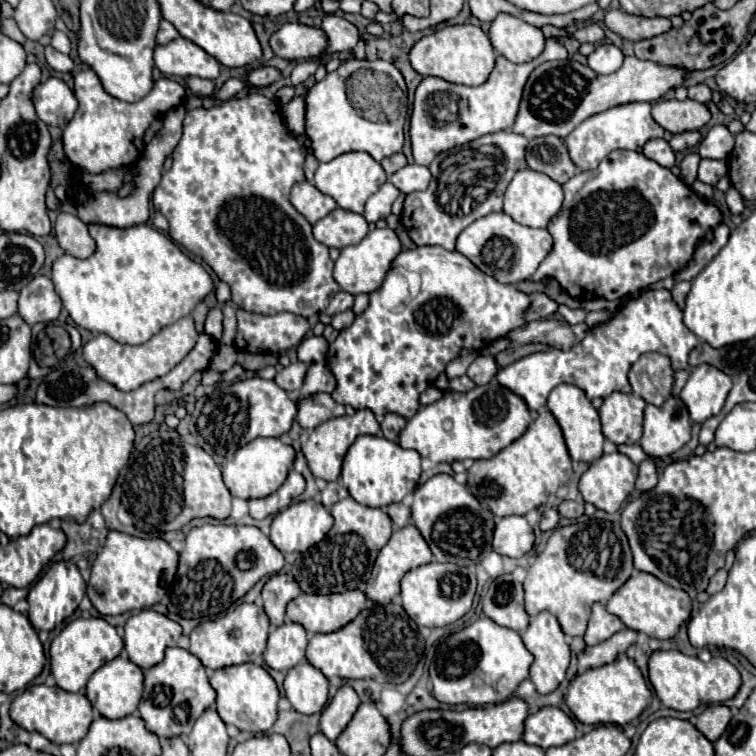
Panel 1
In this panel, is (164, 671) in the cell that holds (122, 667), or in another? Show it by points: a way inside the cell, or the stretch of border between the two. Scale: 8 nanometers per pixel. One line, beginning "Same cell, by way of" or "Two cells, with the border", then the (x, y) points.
Two cells, with the border (137, 714), (139, 702), (141, 701), (144, 690), (143, 670)

